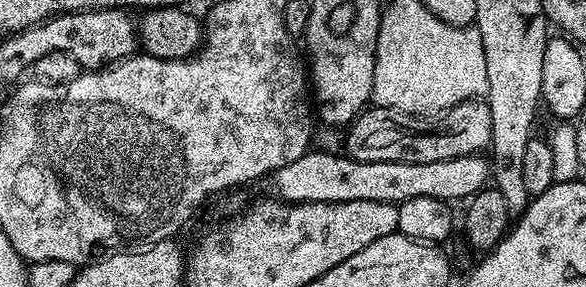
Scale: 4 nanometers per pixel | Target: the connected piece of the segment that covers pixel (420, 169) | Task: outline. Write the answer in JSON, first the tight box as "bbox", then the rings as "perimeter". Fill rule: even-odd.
{"bbox":[269,148,490,204],"perimeter":[[[311,148],[306,154],[297,156],[293,164],[285,164],[285,168],[274,171],[269,183],[271,182],[271,190],[275,193],[272,195],[280,202],[369,200],[398,204],[413,196],[433,196],[451,204],[454,203],[454,198],[470,200],[476,192],[484,189],[489,177],[490,163],[479,154],[436,162],[362,162],[343,152],[330,154],[327,150]]]}

